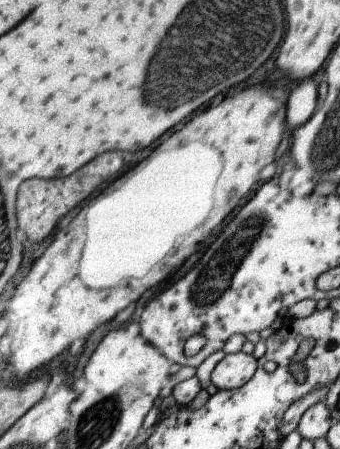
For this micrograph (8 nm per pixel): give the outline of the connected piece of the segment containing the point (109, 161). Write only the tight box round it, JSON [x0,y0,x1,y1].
[20,151,124,241]

